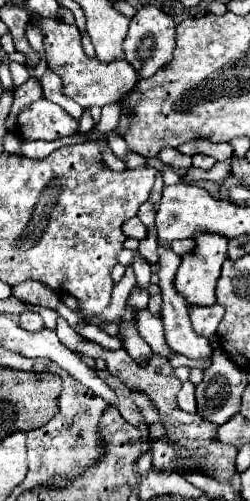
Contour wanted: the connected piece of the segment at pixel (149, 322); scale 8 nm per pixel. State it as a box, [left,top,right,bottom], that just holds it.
[137,310,173,360]

